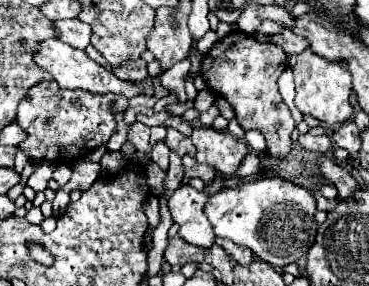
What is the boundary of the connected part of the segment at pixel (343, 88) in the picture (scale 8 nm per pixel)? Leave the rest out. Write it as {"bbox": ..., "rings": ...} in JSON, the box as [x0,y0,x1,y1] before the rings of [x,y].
{"bbox":[293,48,353,124],"rings":[[[309,48],[297,56],[293,66],[295,74],[295,106],[301,114],[309,114],[325,124],[343,124],[353,116],[353,106],[349,102],[351,96],[351,74],[343,68],[343,64],[333,64]]]}

